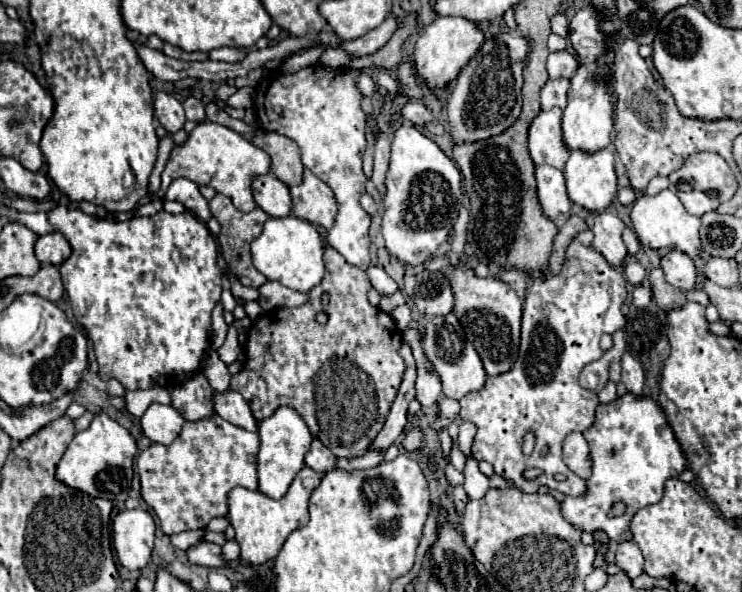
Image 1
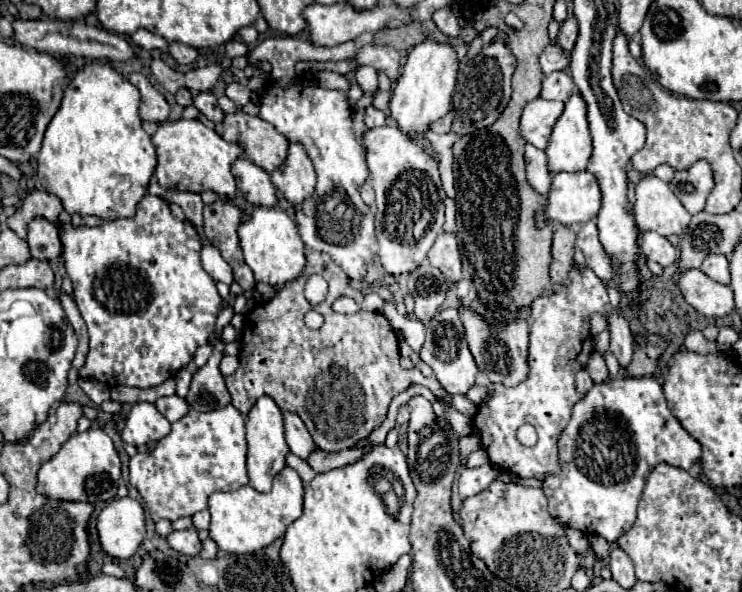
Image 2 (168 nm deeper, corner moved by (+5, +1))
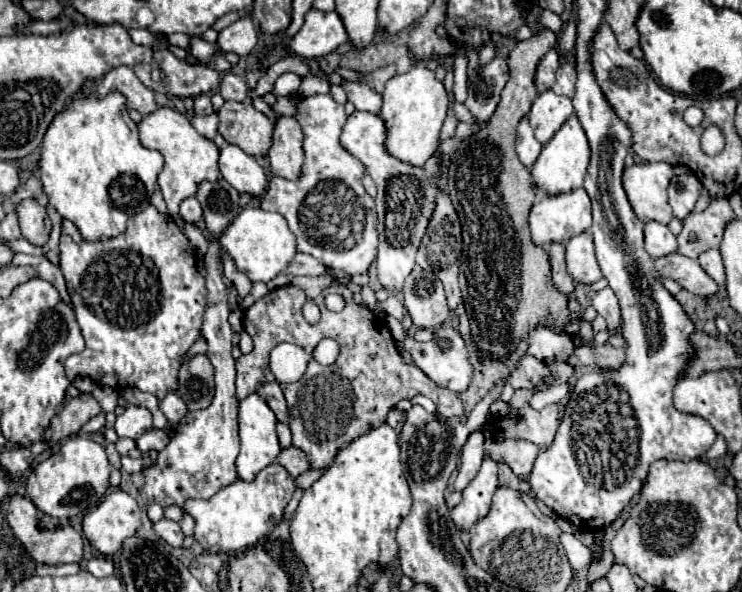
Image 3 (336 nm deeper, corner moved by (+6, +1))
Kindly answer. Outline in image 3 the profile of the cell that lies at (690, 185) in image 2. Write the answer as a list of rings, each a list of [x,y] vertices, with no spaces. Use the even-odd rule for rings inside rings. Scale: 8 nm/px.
[[[681,174],[673,176],[669,184],[669,206],[673,208],[673,214],[677,218],[685,218],[689,212],[693,212],[695,202],[699,198],[701,182],[693,174]]]

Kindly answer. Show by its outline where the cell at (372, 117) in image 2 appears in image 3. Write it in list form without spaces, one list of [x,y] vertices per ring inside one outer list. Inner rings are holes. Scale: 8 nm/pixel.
[[[343,80],[341,88],[347,92],[349,102],[353,102],[357,110],[379,114],[379,110],[381,110],[381,96],[371,86],[367,86],[363,82],[357,82],[357,80]]]

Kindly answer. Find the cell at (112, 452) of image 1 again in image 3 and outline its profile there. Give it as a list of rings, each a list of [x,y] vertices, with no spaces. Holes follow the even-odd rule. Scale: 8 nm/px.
[[[71,436],[63,440],[43,462],[33,466],[25,492],[41,512],[55,518],[73,518],[99,504],[109,490],[109,472],[111,464],[101,444],[83,436]]]

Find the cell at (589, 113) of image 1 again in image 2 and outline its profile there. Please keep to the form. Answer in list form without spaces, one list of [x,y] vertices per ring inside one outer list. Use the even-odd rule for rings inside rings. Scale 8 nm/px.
[[[574,92],[552,128],[546,148],[550,172],[578,172],[586,168],[592,154],[592,136],[586,112],[584,98],[580,98],[580,92]]]

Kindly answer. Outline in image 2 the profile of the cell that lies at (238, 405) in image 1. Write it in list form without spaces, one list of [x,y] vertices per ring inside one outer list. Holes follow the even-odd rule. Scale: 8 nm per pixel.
[[[216,342],[210,360],[194,374],[190,392],[186,396],[192,410],[210,412],[214,408],[224,408],[232,402],[228,388],[224,384],[224,376],[218,370],[222,356],[224,356],[224,342]]]

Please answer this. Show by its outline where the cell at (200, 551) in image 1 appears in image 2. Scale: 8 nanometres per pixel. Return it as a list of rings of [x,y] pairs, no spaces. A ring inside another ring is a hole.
[[[174,530],[168,536],[168,544],[184,556],[198,556],[202,550],[202,542],[198,538],[198,532],[194,532],[194,530],[184,530],[184,532]]]

